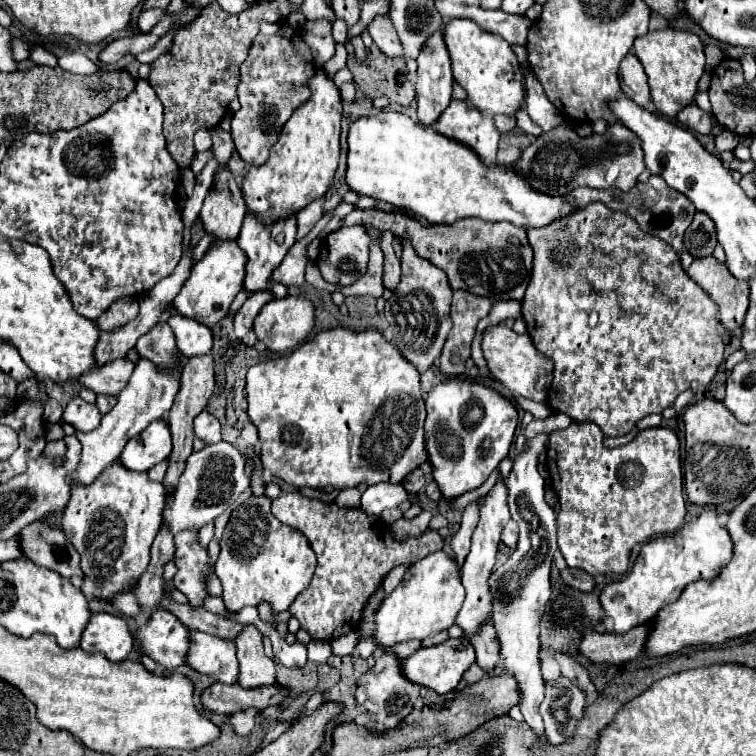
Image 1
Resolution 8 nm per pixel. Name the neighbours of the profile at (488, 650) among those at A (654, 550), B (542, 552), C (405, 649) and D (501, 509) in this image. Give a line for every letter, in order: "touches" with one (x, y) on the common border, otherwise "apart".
A: apart
B: touches (498, 641)
C: apart
D: touches (479, 629)

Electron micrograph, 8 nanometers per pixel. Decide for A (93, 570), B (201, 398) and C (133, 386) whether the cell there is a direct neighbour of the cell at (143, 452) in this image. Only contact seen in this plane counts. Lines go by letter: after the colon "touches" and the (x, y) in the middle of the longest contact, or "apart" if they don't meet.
A: touches (130, 470)
B: touches (171, 436)
C: touches (137, 435)

